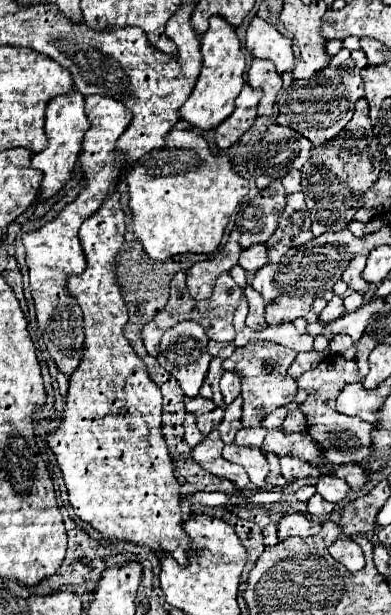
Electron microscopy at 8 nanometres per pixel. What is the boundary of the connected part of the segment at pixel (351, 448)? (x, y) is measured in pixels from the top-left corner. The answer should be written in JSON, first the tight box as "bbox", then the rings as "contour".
{"bbox":[297,355,375,465],"contour":[[[329,355],[319,367],[303,373],[297,379],[297,385],[307,391],[307,401],[299,405],[299,409],[307,417],[307,433],[311,433],[311,437],[315,437],[319,445],[323,445],[323,461],[327,463],[363,465],[363,461],[367,461],[367,449],[371,449],[371,433],[375,427],[371,423],[365,423],[359,417],[347,417],[335,411],[335,391],[341,391],[343,385],[360,381],[357,363],[347,361],[341,355]]]}

